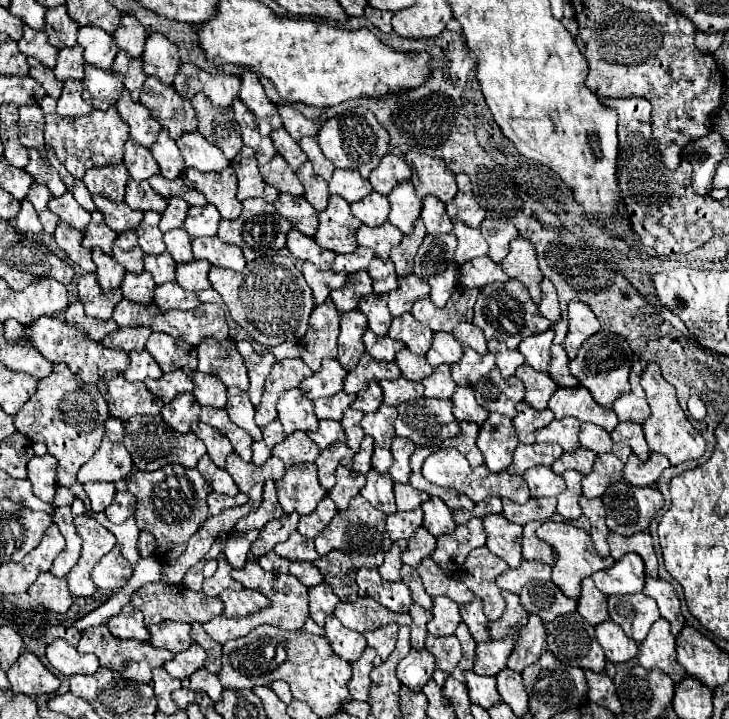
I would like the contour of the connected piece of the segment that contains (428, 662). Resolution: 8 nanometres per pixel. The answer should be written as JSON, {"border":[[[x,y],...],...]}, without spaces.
{"border":[[[411,650],[397,666],[397,678],[409,690],[419,692],[427,680],[431,680],[435,670],[435,660],[427,650]]]}

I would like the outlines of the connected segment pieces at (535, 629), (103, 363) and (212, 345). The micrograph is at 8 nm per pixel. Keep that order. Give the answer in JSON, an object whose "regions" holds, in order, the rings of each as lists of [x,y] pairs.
{"regions":[[[[531,614],[527,626],[521,628],[521,634],[515,642],[515,648],[513,648],[513,654],[509,656],[507,666],[515,672],[523,672],[523,668],[535,664],[545,650],[547,650],[545,624],[541,618]]],[[[39,318],[31,326],[21,326],[15,320],[7,320],[3,326],[5,326],[5,340],[9,344],[17,344],[21,340],[27,340],[49,362],[65,362],[77,376],[81,376],[89,384],[95,384],[101,378],[101,374],[105,374],[109,370],[125,372],[129,366],[129,356],[125,352],[109,350],[103,344],[89,340],[83,332],[69,326],[67,322],[61,322],[59,318]]],[[[203,338],[197,346],[197,358],[199,366],[197,370],[217,376],[227,388],[237,386],[241,390],[249,388],[249,378],[245,370],[245,360],[241,354],[237,354],[235,342],[225,338],[223,342],[217,342],[213,338]]]]}

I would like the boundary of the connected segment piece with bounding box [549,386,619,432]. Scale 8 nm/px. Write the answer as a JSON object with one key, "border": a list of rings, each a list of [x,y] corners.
{"border":[[[585,386],[559,388],[557,392],[553,392],[549,408],[553,410],[555,418],[573,416],[581,422],[593,422],[605,432],[611,432],[619,422],[613,410],[605,410],[597,402],[593,402],[593,396],[589,394],[589,390],[585,390]]]}

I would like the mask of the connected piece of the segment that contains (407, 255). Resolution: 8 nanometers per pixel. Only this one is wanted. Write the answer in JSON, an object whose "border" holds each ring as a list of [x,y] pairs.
{"border":[[[417,220],[415,230],[411,234],[403,236],[401,244],[391,250],[391,260],[395,262],[395,270],[397,270],[399,276],[413,274],[413,258],[415,258],[417,250],[421,248],[421,242],[423,242],[425,234],[427,234],[427,230],[425,230],[423,222]]]}

